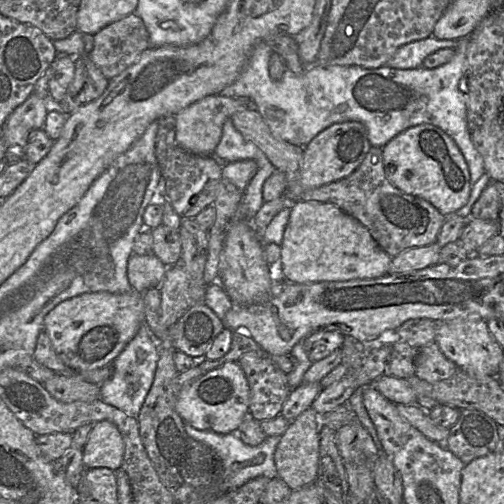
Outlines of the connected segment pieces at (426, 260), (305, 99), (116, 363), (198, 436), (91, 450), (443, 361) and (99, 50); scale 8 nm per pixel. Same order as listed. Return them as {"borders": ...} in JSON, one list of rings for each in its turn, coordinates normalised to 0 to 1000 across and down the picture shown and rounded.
{"borders":[[[[859,480],[847,488],[808,494],[776,516],[772,542],[800,542],[839,534],[869,522],[875,490]]],[[[929,75],[907,81],[901,113],[859,137],[621,129],[605,135],[601,147],[567,137],[554,161],[540,159],[534,149],[534,119],[544,101],[516,81],[502,93],[476,151],[437,188],[480,196],[488,216],[516,224],[546,272],[595,292],[605,292],[659,246],[688,240],[716,242],[728,256],[736,290],[752,294],[813,252],[861,248],[903,280],[927,321],[937,373],[929,401],[905,425],[933,433],[937,409],[974,355],[962,345],[958,313],[937,284],[923,187],[911,177],[911,163],[925,147]]],[[[284,639],[266,671],[220,720],[224,740],[198,764],[198,792],[252,823],[272,829],[304,762],[315,706],[317,683],[310,677],[296,647]]],[[[365,841],[371,861],[383,871],[415,885],[437,907],[442,919],[442,940],[437,952],[437,980],[478,966],[492,954],[526,944],[534,950],[550,946],[544,899],[556,875],[556,865],[534,865],[512,885],[494,885],[480,877],[470,859],[435,861],[385,849],[379,841]]],[[[212,833],[185,843],[165,889],[165,921],[171,931],[240,929],[246,905],[246,875],[234,849]]],[[[863,679],[829,692],[821,724],[823,744],[851,760],[889,752],[909,736],[903,720],[881,706]]],[[[262,26],[236,42],[212,50],[185,69],[185,75],[185,97],[175,111],[214,159],[236,149],[268,125],[284,101],[300,93],[288,48],[270,26]]]]}

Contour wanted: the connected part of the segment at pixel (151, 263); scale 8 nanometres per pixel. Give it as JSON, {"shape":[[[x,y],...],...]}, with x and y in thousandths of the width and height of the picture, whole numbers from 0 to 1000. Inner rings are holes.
{"shape":[[[306,504],[256,510],[252,548],[264,575],[284,581],[302,569],[315,569],[321,562],[331,528]]]}

